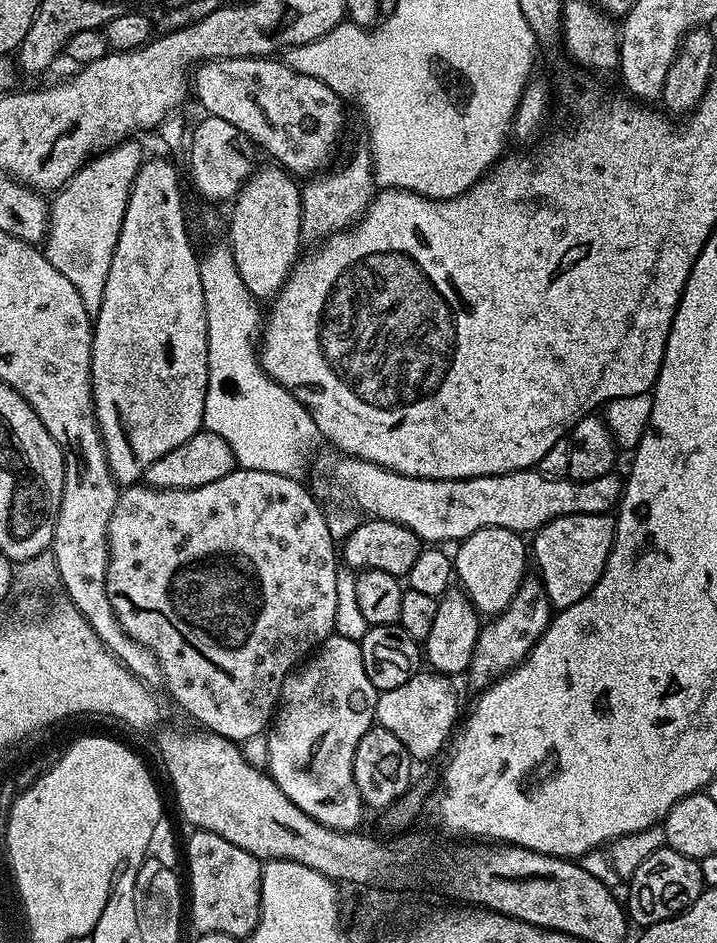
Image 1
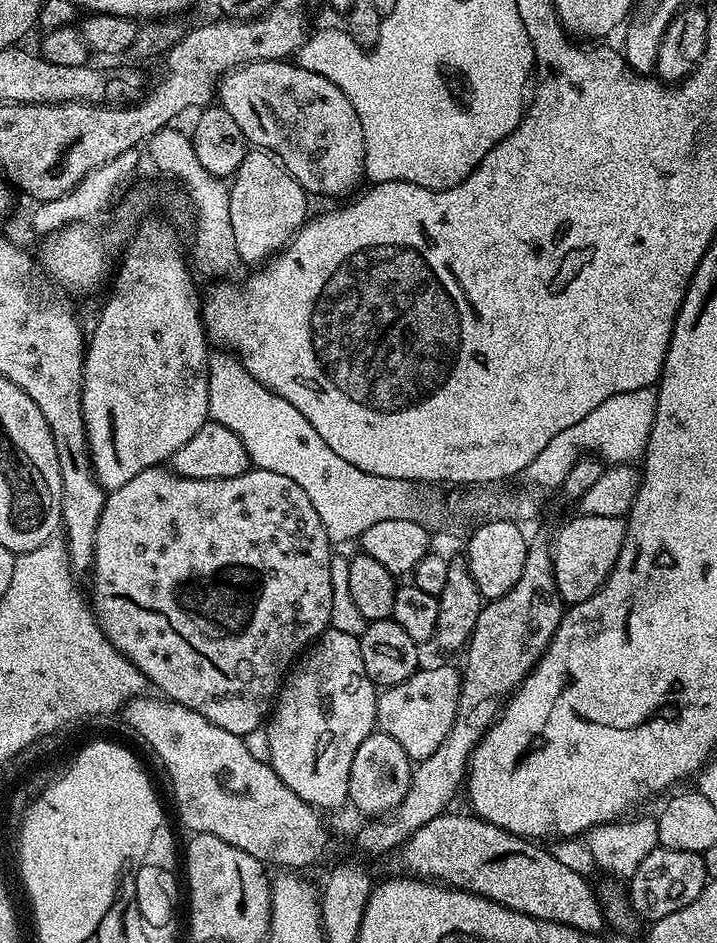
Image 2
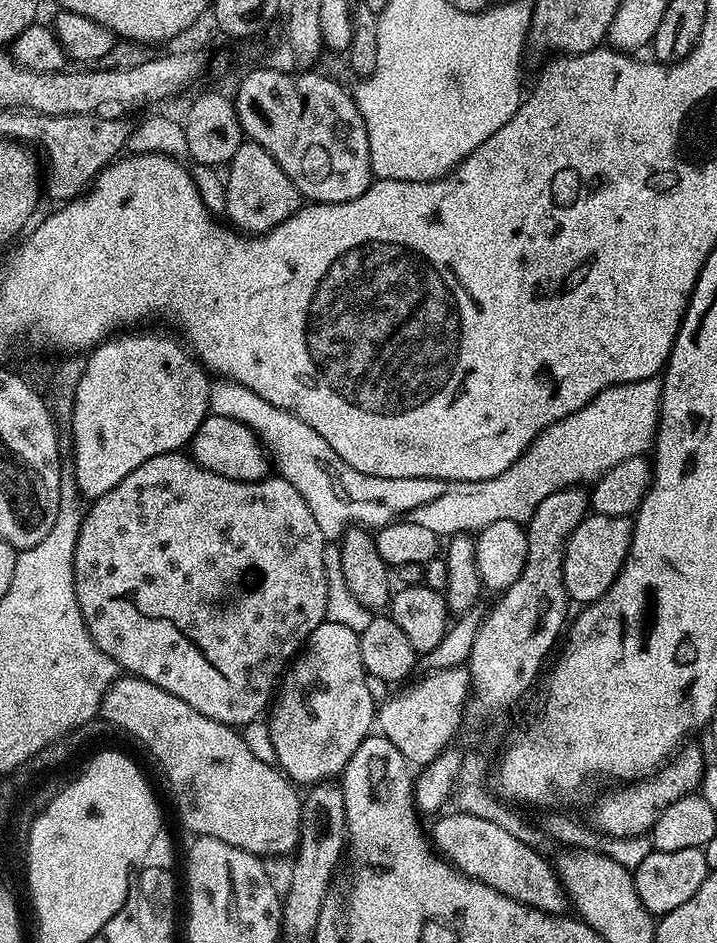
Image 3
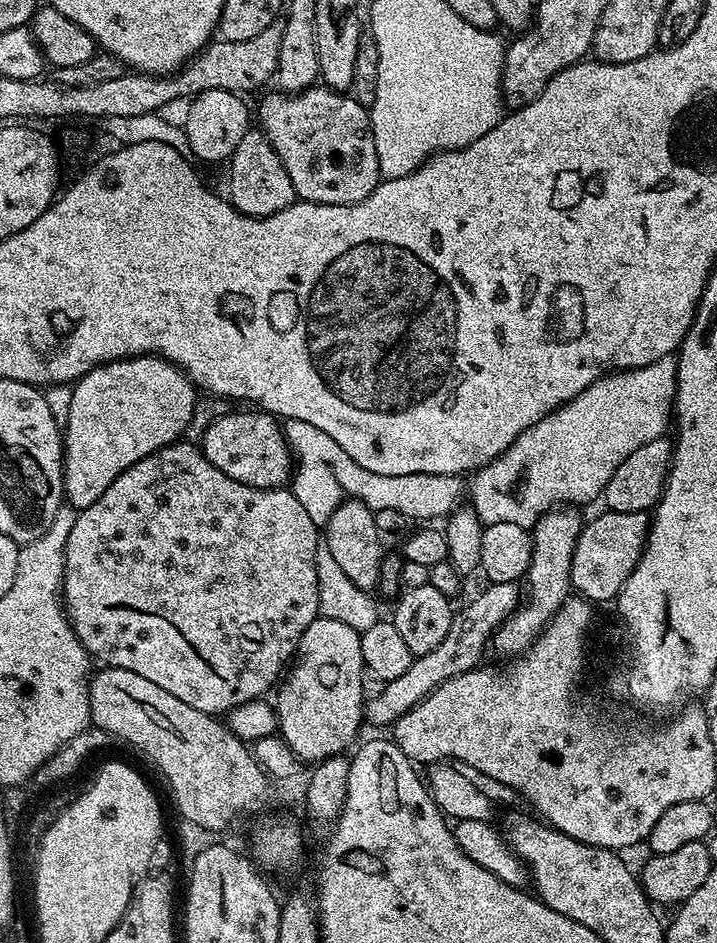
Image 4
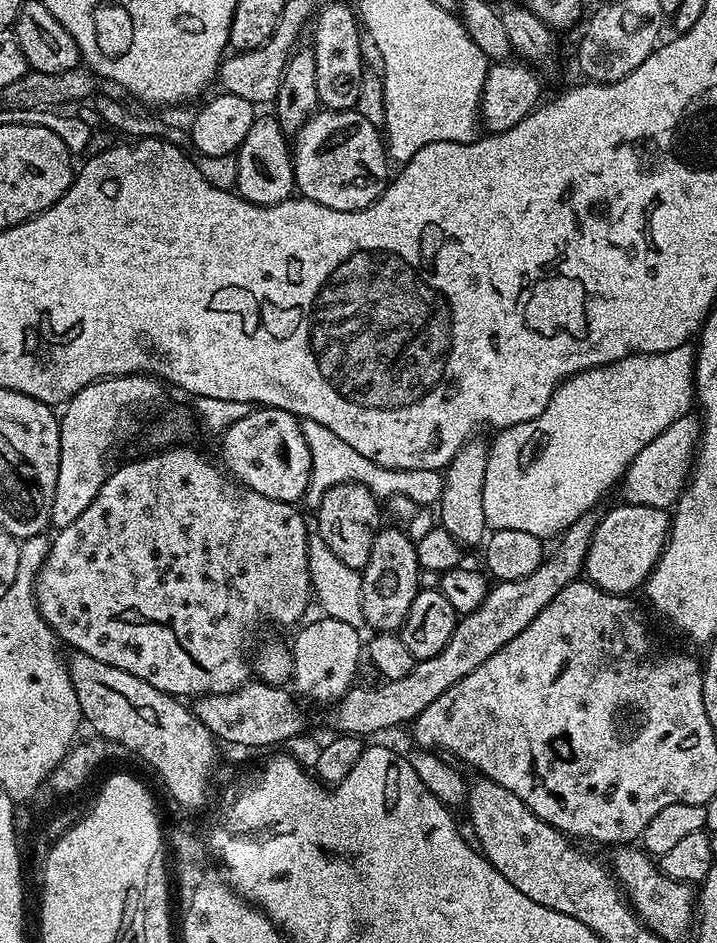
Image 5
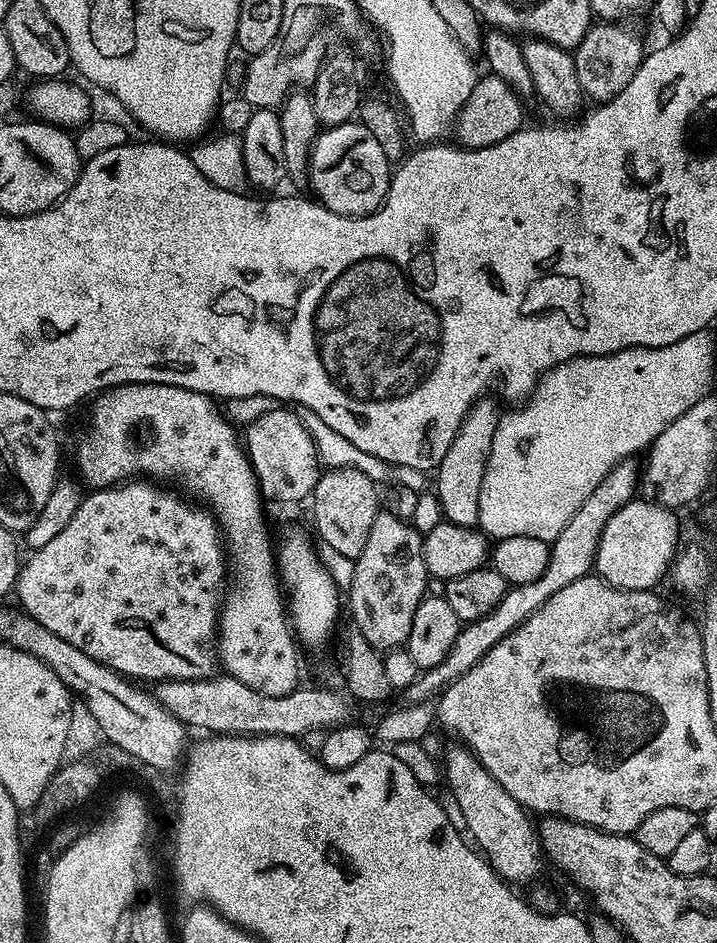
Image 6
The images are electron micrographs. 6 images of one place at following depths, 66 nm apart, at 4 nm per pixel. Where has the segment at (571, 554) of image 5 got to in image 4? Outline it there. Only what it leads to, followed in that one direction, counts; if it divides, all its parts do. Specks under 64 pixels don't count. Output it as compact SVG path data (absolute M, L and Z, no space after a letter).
M498 582L489 583L488 588L484 588L465 608L457 607L455 609L452 621L450 622L450 631L446 633L446 638L442 638L439 646L434 646L430 654L422 654L415 657L412 665L406 670L406 674L398 678L387 681L376 696L367 701L364 705L363 719L369 720L378 727L387 729L396 723L406 710L418 706L431 694L442 682L450 678L458 678L458 674L466 674L472 668L481 667L484 651L489 651L492 643L492 636L501 626L508 621L516 609L520 607L522 599L522 588L519 583Z

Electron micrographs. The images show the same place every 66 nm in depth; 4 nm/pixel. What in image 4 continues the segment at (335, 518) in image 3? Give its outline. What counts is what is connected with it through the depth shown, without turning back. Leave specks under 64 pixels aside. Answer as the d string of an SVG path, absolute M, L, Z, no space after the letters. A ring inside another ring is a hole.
M290 420L290 421L287 421L287 423L285 423L283 425L283 430L284 430L284 436L288 440L288 447L292 449L292 454L294 457L294 471L290 477L290 490L297 497L304 500L304 499L308 498L308 496L307 496L308 483L311 482L312 476L316 480L321 480L321 482L324 483L324 509L322 510L322 512L325 517L332 514L334 512L334 510L336 509L336 507L338 507L340 505L341 500L345 499L345 498L360 500L360 501L362 501L362 503L364 503L364 505L366 505L366 507L368 509L371 510L371 512L375 512L377 514L383 514L383 512L400 512L400 511L402 511L406 506L406 499L418 500L422 497L424 497L424 498L432 498L432 497L440 498L442 496L448 495L450 492L449 484L451 484L451 483L442 474L394 474L393 476L385 476L385 477L383 477L383 480L382 480L382 477L379 476L378 474L374 474L370 470L362 470L362 466L358 466L358 462L354 462L354 458L350 458L350 454L346 454L342 450L342 446L338 446L338 442L334 442L334 438L330 438L330 434L326 434L326 430L318 430L318 426L310 426L310 422L302 422L301 420ZM381 480L382 480L382 484L384 484L384 496L380 496L380 492L378 489L372 488L375 486L375 484L380 484Z

